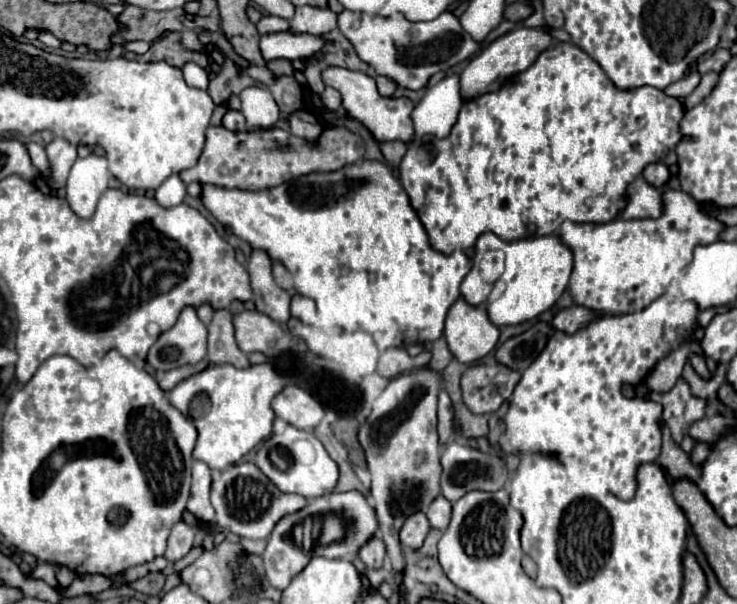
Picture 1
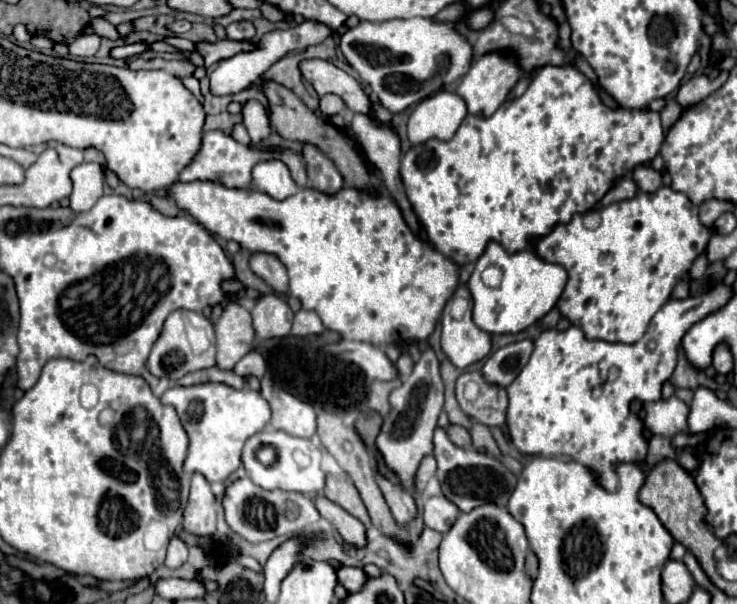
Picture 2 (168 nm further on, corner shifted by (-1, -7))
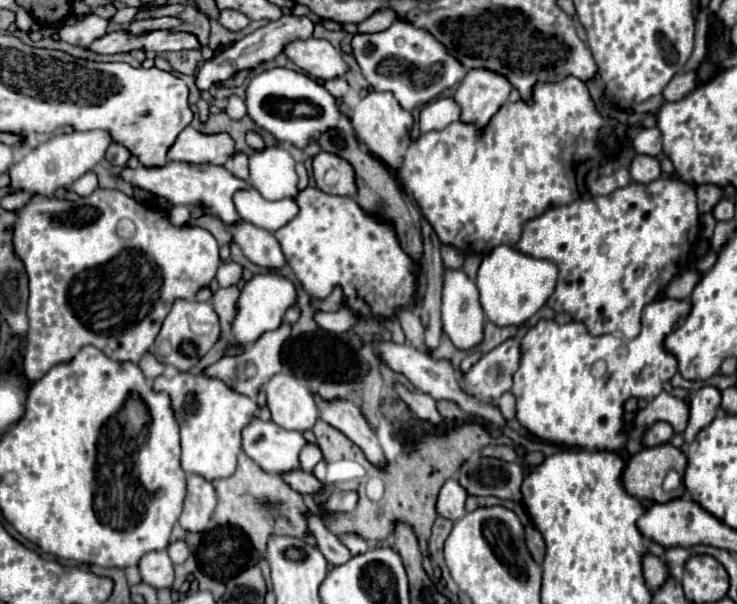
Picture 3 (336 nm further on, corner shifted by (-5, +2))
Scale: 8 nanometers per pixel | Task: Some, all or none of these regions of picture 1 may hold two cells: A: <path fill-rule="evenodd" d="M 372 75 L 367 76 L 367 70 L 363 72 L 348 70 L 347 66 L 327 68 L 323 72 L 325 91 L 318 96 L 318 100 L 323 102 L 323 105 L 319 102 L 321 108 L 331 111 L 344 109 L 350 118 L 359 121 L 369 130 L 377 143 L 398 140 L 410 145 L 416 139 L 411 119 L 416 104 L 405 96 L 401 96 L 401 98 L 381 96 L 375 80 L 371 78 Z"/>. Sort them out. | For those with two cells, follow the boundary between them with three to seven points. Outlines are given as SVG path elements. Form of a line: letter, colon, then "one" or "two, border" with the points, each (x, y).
A: two, border (326, 87), (334, 87), (339, 92), (341, 107)

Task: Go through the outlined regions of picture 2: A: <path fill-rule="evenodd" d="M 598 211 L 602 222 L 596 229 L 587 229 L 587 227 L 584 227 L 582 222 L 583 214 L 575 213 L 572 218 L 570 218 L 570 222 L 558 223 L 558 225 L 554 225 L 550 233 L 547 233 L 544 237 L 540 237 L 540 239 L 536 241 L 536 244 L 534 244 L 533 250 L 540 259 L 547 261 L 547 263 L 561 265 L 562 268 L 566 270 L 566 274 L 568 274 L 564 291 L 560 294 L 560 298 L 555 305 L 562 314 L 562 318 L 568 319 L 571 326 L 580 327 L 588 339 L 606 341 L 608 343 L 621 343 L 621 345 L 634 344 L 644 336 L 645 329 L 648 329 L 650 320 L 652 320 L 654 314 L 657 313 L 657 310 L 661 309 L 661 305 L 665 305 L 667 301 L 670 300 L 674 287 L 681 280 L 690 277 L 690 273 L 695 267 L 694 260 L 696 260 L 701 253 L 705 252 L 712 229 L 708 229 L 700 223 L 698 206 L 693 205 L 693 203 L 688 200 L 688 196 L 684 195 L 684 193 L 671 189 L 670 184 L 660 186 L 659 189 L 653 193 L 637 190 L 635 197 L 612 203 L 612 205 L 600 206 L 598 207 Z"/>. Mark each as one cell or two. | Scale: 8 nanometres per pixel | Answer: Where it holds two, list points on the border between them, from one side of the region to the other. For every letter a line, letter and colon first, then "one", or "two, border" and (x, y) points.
A: one

